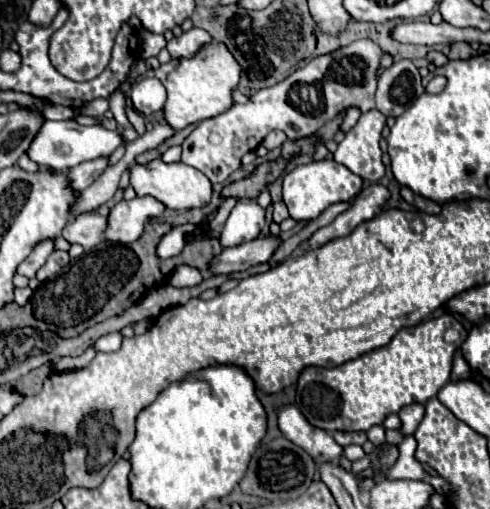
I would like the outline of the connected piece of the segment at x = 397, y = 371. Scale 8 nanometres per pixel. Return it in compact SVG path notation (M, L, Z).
M442 314L412 328L402 328L390 344L340 366L308 366L300 374L296 386L296 406L312 426L326 432L368 432L374 424L382 424L388 414L396 414L402 406L426 404L450 380L458 344L448 344L444 340L448 328L458 330L462 340L468 336L468 330L452 314Z

